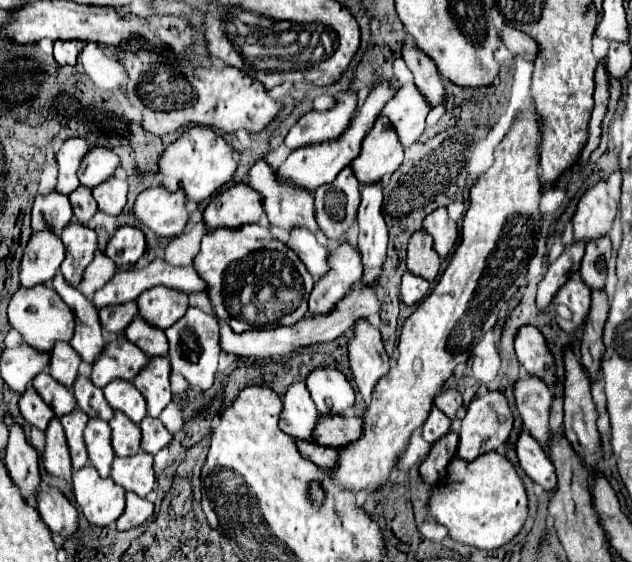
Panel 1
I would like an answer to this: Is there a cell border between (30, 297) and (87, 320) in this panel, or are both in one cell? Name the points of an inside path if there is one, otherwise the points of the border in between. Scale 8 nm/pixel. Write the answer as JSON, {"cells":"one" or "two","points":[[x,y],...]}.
{"cells":"two","points":[[53,288],[61,296],[63,302],[69,306],[71,312],[73,312],[76,326],[73,338],[71,338],[69,343]]}

